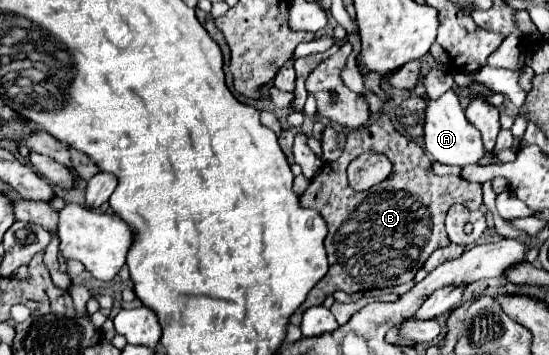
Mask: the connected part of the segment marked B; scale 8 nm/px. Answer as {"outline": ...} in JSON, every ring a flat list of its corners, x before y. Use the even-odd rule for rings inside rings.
{"outline":[[381,114,365,130,353,130,347,136,347,144,345,144,341,158,323,166,321,174,317,178,313,178,309,188,299,196,299,204,305,208,317,210,323,216,323,220,327,222,329,232,325,238,325,248,327,248,327,256,329,256,329,272,317,282,317,286,313,286,313,290,307,294,305,302,289,318,289,322,295,326,301,324,301,316,307,308,323,304,325,296,333,294,335,290,343,290,343,292,351,294,351,292,369,290,369,288,391,288,391,286,399,286,399,284,413,280,415,272,423,266,423,262,427,260,427,256,433,250,437,250,439,246,449,246,449,238,443,228,447,208,453,204,463,204,465,208,475,212,475,210,479,210,483,200,481,200,481,184,471,184,471,182,463,180,461,176,445,176,445,178,435,176,431,170,431,158,427,156,427,152,413,140,399,134,395,130,395,126,391,124,391,120,385,114],[371,150,385,154,393,164,393,172,385,182,377,184,375,188,371,188,367,192,355,192,347,184,345,170,353,158,357,158,359,154,371,152]]}

